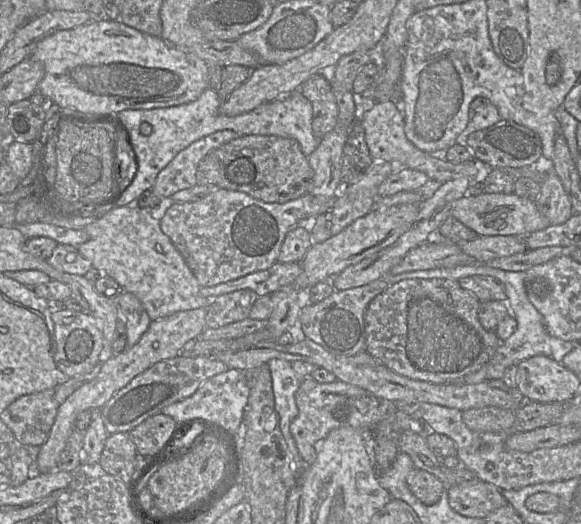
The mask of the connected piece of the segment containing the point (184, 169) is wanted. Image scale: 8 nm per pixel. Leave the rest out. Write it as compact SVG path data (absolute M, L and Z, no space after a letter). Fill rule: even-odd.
M221 130L191 143L159 172L153 186L155 193L170 198L178 191L195 186L197 169L203 157L239 136L232 130Z

